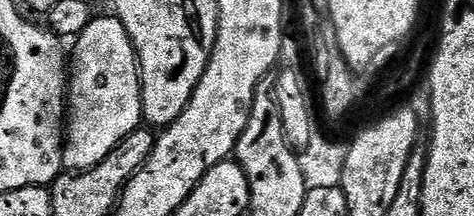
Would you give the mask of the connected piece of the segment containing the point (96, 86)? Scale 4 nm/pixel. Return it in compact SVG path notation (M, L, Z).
M95 16L73 42L72 60L68 65L68 120L64 130L62 164L67 170L81 171L96 167L133 129L143 124L142 82L138 54L130 36L117 16Z

